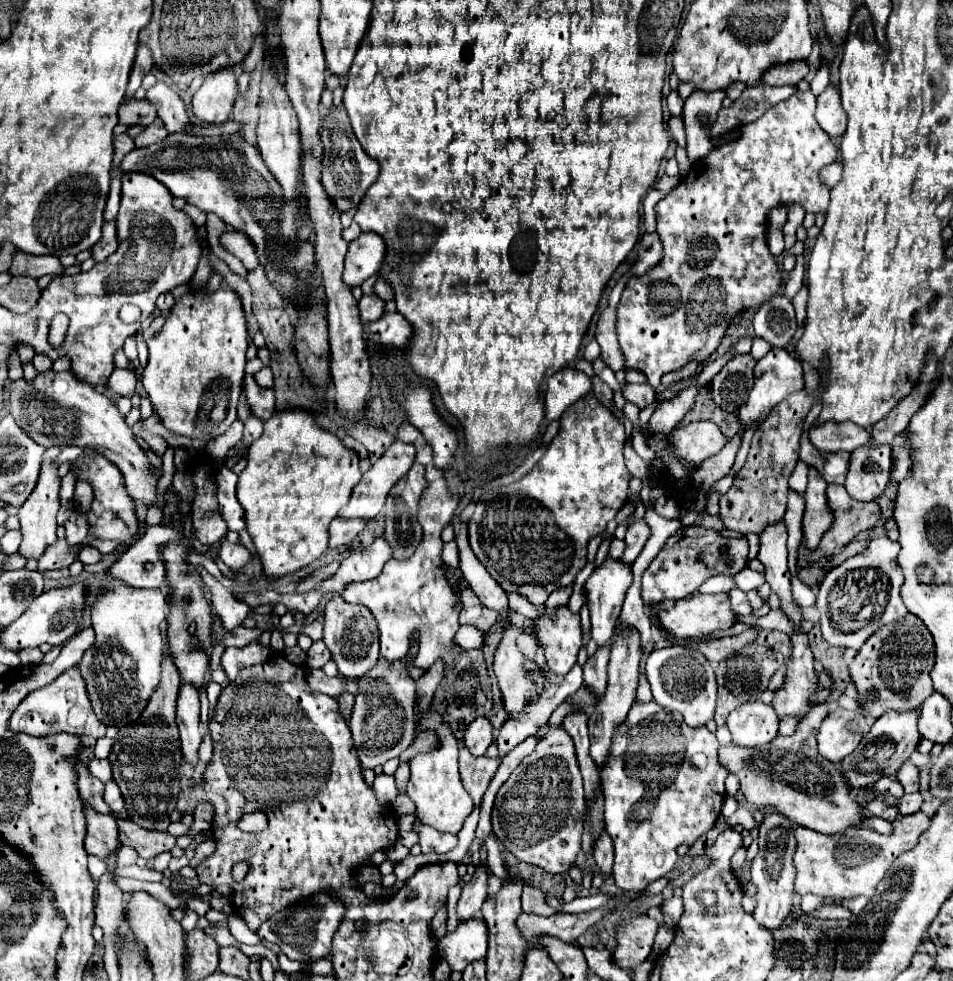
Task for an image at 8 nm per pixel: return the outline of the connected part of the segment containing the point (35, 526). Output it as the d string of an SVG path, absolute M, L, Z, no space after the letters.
M56 447L56 449L46 449L44 451L44 463L42 463L42 467L40 467L40 477L38 477L38 481L36 481L36 489L28 495L28 499L26 499L26 503L20 507L20 511L18 511L18 517L20 517L20 531L22 531L22 535L24 535L24 541L22 541L22 545L20 545L20 553L26 557L26 559L30 559L30 557L34 557L34 559L38 559L42 553L44 553L44 549L50 545L50 543L54 543L56 541L56 527L58 527L58 523L56 523L56 513L58 513L58 509L60 509L60 475L58 475L58 455L60 455L60 447Z

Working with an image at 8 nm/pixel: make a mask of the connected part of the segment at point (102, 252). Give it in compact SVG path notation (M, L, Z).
M108 221L108 223L104 223L102 239L92 247L92 257L94 257L94 261L98 261L98 263L100 263L100 261L108 259L116 249L118 249L116 223L114 223L114 221Z

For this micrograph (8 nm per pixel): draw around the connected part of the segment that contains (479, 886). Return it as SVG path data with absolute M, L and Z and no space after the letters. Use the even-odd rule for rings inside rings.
M476 869L472 879L462 887L462 895L458 901L458 917L460 919L470 919L480 913L480 907L486 899L486 887L488 887L488 877L484 869Z

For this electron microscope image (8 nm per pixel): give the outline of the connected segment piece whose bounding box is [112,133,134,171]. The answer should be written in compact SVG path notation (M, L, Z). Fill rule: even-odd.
M122 133L114 137L114 159L112 159L112 169L120 171L120 161L124 159L126 153L130 153L134 149L134 141L130 139L130 135Z

